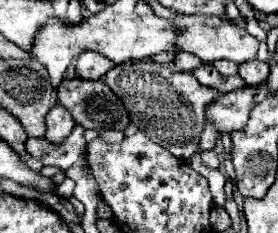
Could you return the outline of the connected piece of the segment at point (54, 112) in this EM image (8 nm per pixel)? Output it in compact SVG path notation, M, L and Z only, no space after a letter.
M59 102L49 110L49 114L45 116L45 122L47 122L45 138L51 142L61 142L63 138L69 136L69 132L75 126L69 110L65 110L65 106L61 106Z

